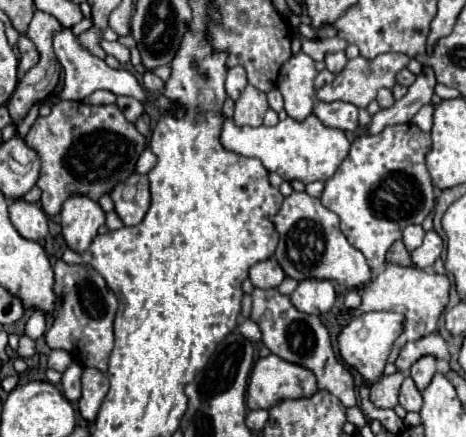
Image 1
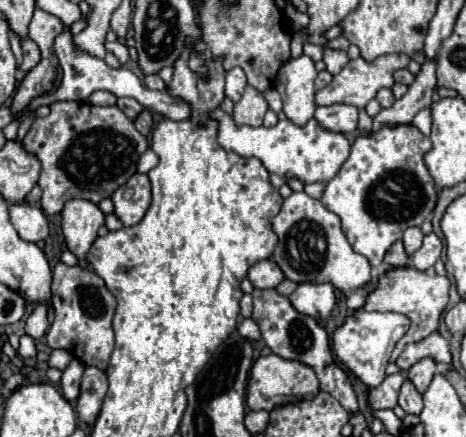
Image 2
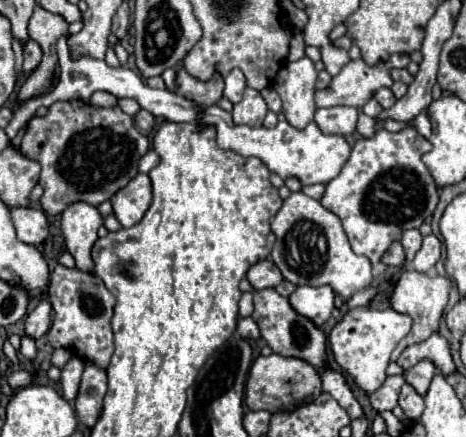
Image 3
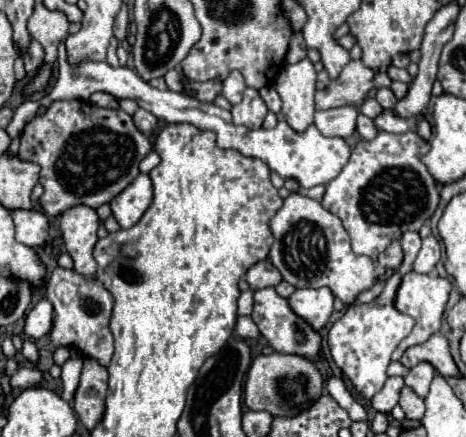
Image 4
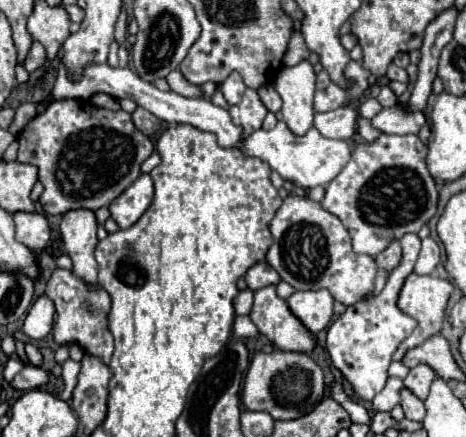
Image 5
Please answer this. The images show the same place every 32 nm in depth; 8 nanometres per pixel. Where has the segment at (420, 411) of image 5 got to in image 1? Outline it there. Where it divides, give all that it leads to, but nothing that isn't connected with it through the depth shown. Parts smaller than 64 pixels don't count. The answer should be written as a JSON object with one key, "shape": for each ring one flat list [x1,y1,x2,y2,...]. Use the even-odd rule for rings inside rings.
{"shape":[[406,376,404,382,402,382,402,388,400,388,400,404,408,412,410,410,418,412,422,408,422,394,420,394,420,390,416,388,416,384,414,384,414,380,410,376]]}

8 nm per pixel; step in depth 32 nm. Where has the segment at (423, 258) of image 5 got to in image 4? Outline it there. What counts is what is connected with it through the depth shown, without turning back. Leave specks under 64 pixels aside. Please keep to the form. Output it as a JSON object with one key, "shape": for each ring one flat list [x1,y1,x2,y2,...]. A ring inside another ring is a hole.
{"shape":[[428,236,422,240,422,248,414,260,414,270,418,274,428,274,440,260,442,252,440,252,440,244,434,236]]}

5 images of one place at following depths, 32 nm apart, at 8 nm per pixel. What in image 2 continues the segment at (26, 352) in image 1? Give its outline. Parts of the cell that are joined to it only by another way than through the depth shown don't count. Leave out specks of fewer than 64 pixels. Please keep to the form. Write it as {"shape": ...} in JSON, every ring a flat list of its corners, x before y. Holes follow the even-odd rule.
{"shape":[[24,334,20,338,17,353,22,358,32,358,32,356,36,356,36,348,34,348,34,340,32,340,30,336]]}

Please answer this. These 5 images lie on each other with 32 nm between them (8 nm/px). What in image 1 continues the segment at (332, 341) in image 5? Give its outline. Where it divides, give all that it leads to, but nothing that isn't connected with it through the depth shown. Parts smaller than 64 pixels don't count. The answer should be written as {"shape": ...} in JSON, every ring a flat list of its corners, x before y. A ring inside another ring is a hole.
{"shape":[[410,224,404,228,404,244,408,248,408,252,412,252,414,248,418,248,424,240,424,228,420,224],[368,312,364,316,352,318,352,322,348,326,344,326,338,336,338,350,340,350,342,360,346,364,354,366,366,382,370,382,370,384,378,382,382,378,382,368,386,364,390,348,400,334,402,320,404,320,404,316,390,314,390,312]]}

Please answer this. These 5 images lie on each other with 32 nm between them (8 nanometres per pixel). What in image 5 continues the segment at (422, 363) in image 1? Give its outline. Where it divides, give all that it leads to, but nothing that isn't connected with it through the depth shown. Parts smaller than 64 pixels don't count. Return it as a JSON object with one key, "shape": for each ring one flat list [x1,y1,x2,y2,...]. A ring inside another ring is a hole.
{"shape":[[418,364,404,378,404,386,408,390,412,390,420,400,424,400,428,396,428,390,430,390,430,384,434,378,436,378,436,372,428,364]]}

